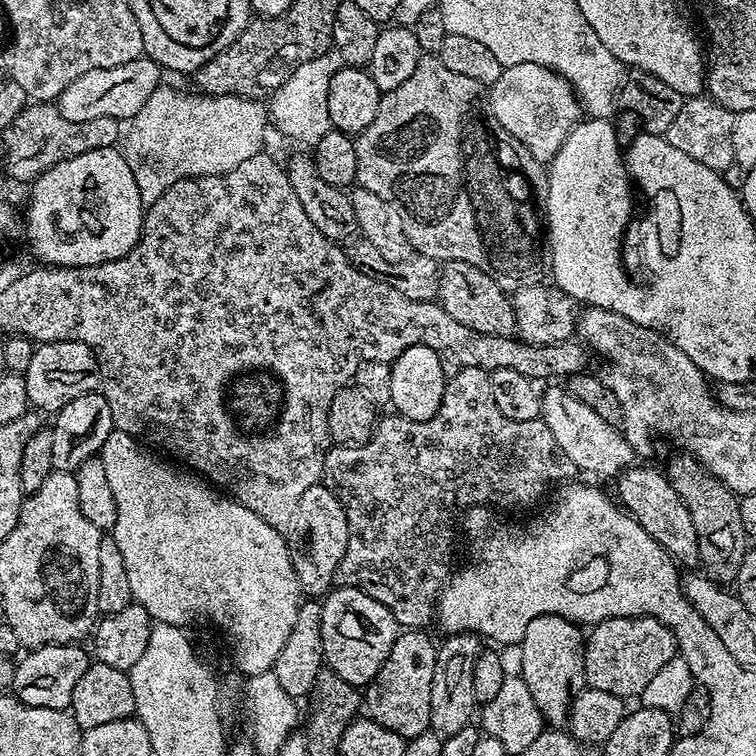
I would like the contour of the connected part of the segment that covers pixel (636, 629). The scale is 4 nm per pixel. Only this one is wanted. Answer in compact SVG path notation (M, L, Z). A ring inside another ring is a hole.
M631 616L630 618L610 618L595 625L587 633L584 645L584 682L594 690L606 690L606 694L623 696L625 698L639 698L650 683L650 678L666 666L666 662L677 659L676 635L671 628L667 628L658 618L649 616Z

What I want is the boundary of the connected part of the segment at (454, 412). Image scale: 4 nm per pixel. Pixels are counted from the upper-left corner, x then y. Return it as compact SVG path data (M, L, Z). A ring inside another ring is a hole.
M461 368L455 369L456 373L447 377L444 386L444 397L442 402L438 406L438 410L430 418L425 420L411 420L405 416L399 414L391 414L392 416L381 415L376 421L376 428L372 432L372 437L367 440L364 444L341 444L339 446L329 447L328 451L324 454L324 475L322 477L323 483L327 484L329 488L335 490L342 502L344 507L344 513L346 514L346 522L348 523L348 541L346 542L346 554L342 558L342 562L338 566L336 571L335 583L341 588L357 588L362 590L366 594L370 594L370 598L374 598L378 602L382 602L382 606L386 606L390 610L390 614L394 614L394 618L400 623L401 629L404 630L424 630L429 626L428 623L433 623L434 617L436 616L436 601L440 599L440 592L444 588L445 584L448 583L450 577L453 575L454 567L452 568L452 543L456 540L456 511L459 508L471 509L473 506L493 506L497 504L500 508L532 508L544 495L547 497L549 493L553 491L554 486L559 486L565 482L573 479L572 475L577 475L578 470L574 466L574 462L570 462L570 458L566 458L566 454L562 454L562 450L558 446L558 442L554 442L554 434L550 434L550 426L546 426L546 422L543 418L538 420L531 420L530 422L514 422L514 418L506 418L506 414L502 414L502 410L498 410L498 405L494 403L494 393L490 386L490 378L492 377L491 372L482 370L481 368Z

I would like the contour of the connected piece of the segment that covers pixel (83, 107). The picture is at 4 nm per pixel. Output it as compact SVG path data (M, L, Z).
M148 57L134 62L122 62L122 66L110 66L102 70L89 70L82 78L74 78L66 90L54 102L60 107L59 119L70 122L90 122L90 118L114 118L121 122L131 121L138 110L161 85L162 69Z

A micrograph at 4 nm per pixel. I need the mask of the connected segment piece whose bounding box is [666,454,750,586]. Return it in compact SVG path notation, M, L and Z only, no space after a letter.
M676 454L666 467L666 475L674 490L686 502L690 518L694 522L694 534L698 534L699 567L703 575L715 584L732 586L743 559L750 549L746 526L742 526L742 510L737 493L731 492L718 478L711 476L693 456Z

